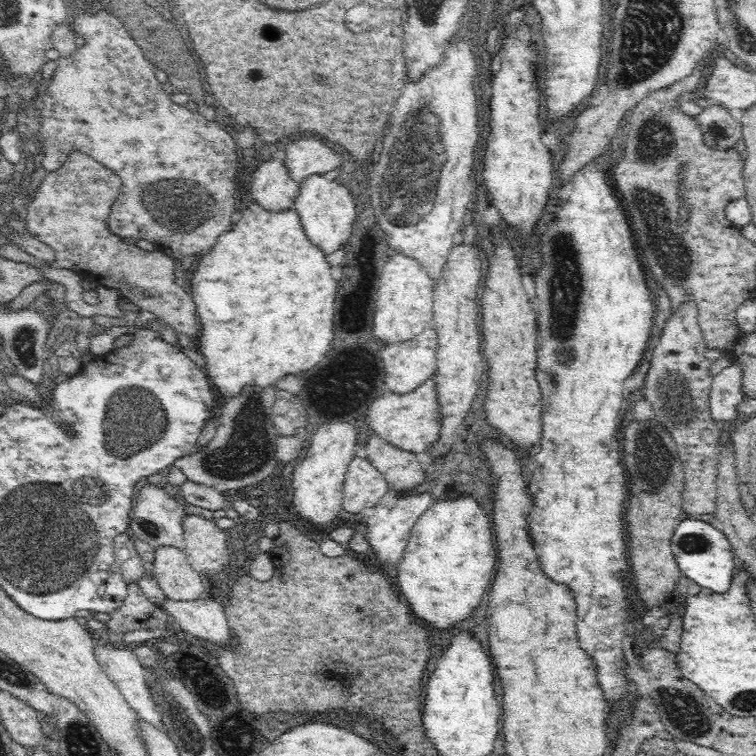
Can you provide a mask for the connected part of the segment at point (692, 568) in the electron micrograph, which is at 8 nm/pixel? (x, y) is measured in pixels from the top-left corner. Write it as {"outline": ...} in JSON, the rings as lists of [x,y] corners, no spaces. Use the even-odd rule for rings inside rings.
{"outline":[[[679,519],[671,536],[671,549],[681,574],[686,578],[716,593],[726,592],[730,588],[734,576],[732,570],[737,567],[737,560],[727,536],[716,530],[716,526],[700,519]]]}

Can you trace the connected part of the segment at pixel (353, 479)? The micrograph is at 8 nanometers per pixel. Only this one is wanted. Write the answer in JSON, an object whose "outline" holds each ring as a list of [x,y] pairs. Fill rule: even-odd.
{"outline":[[[358,451],[351,459],[342,485],[342,512],[364,512],[389,491],[386,477]]]}

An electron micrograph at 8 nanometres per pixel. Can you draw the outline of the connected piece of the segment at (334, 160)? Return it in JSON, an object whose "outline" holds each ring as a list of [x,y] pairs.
{"outline":[[[312,134],[300,135],[286,144],[286,167],[293,180],[299,183],[315,173],[328,173],[332,168],[340,166],[341,152],[336,154],[334,148],[330,148],[326,142],[312,136]]]}

